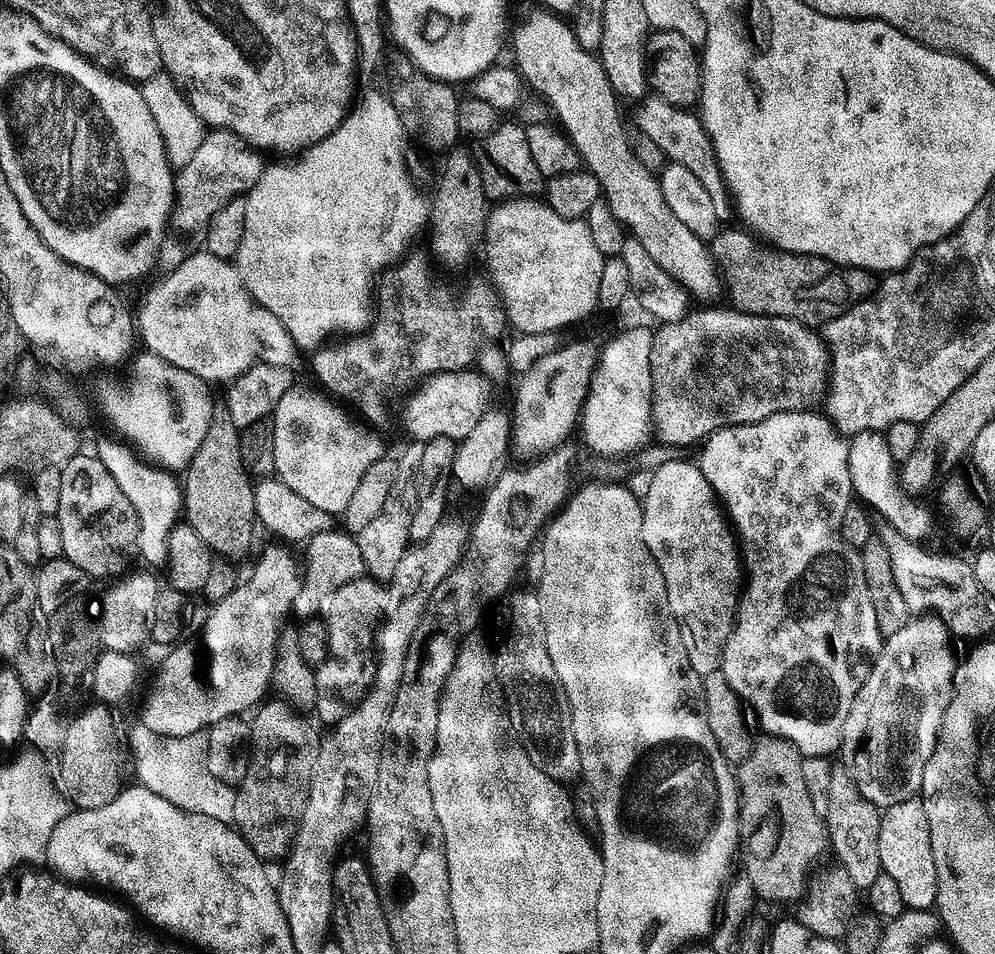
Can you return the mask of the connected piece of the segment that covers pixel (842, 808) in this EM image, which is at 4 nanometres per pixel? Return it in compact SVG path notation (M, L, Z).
M847 767L836 768L828 776L828 812L826 827L831 851L836 851L839 867L843 868L853 889L867 890L880 873L878 858L878 830L881 809L870 803L858 790Z

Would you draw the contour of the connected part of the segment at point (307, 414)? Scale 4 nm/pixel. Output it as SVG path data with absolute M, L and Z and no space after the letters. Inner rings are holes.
M294 384L282 396L273 412L271 425L274 430L275 473L284 485L305 498L306 502L311 502L320 510L326 510L327 513L338 516L344 512L347 503L355 493L355 488L362 482L362 476L366 470L374 462L385 457L384 442L375 433L377 432L375 429L363 421L356 422L342 409L345 407L336 403L323 391L312 388Z

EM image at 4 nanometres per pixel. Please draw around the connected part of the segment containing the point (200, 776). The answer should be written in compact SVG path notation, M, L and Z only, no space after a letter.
M137 726L132 732L130 756L133 761L136 759L139 787L158 794L158 798L166 798L166 802L174 802L174 806L187 812L221 820L223 824L233 823L237 789L210 774L207 731L189 736L163 736L154 734L154 730L149 728Z

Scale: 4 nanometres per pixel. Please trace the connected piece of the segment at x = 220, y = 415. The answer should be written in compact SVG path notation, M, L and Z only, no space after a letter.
M213 403L206 438L202 438L202 446L198 446L182 476L183 519L213 554L229 562L239 561L239 556L251 550L252 535L258 529L256 490L242 466L241 431L234 426L227 403Z

